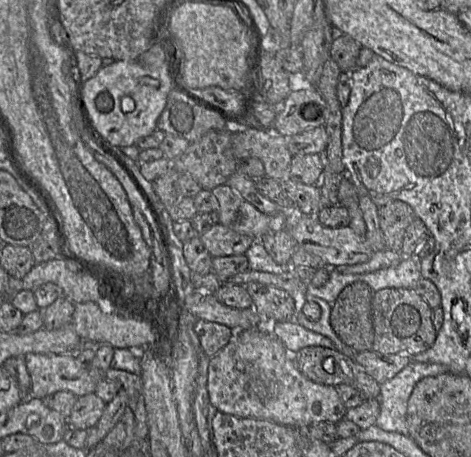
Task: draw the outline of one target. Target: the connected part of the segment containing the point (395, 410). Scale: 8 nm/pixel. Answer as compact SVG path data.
M412 361L395 377L380 384L380 394L377 398L380 414L375 425L384 431L409 436L406 420L407 405L414 387L426 377L449 372L442 364Z

